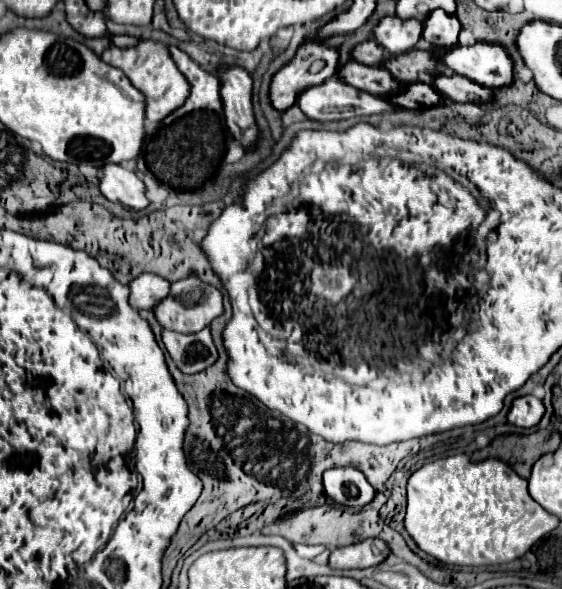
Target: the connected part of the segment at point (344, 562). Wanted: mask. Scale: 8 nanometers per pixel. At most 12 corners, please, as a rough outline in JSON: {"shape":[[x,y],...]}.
{"shape":[[380,538],[336,548],[330,568],[370,568],[386,560]]}

